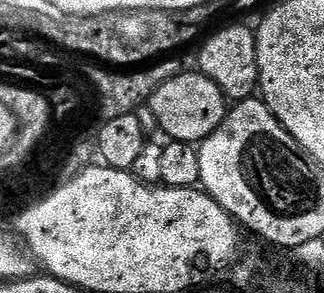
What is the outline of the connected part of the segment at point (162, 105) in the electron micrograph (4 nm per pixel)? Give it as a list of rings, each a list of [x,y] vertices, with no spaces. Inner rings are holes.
[[[185,73],[166,81],[166,85],[162,85],[152,94],[150,106],[160,131],[168,134],[169,140],[197,145],[210,137],[214,129],[218,129],[218,125],[222,125],[230,110],[229,100],[224,98],[222,89],[218,89],[218,85],[210,81],[210,77],[199,73]]]

